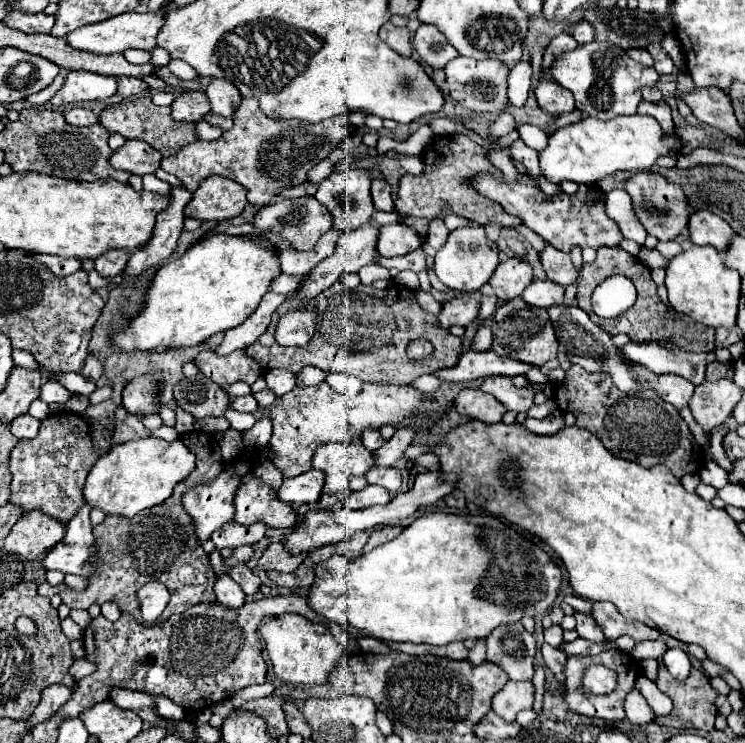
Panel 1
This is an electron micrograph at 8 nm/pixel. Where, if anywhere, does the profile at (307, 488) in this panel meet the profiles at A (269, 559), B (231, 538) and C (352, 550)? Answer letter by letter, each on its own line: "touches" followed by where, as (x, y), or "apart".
A: apart
B: apart
C: apart

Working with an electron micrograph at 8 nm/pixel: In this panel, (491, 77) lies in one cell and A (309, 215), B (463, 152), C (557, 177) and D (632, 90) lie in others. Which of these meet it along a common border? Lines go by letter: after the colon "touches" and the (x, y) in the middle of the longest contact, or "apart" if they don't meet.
A: apart
B: apart
C: apart
D: apart

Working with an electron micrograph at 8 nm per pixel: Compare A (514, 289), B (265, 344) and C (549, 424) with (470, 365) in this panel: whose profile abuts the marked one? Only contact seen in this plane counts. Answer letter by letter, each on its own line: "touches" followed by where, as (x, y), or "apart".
A: apart
B: touches (452, 365)
C: apart

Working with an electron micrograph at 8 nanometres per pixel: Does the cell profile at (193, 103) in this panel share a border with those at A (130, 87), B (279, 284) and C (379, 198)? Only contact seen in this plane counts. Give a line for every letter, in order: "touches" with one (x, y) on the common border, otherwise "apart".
A: apart
B: apart
C: apart

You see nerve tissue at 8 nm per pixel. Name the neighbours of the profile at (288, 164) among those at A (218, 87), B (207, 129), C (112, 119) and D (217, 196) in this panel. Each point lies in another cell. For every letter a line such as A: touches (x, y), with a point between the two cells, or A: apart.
A: touches (236, 107)
B: touches (211, 139)
C: touches (180, 149)
D: touches (229, 179)

